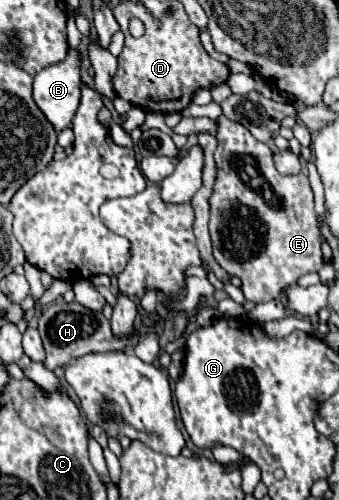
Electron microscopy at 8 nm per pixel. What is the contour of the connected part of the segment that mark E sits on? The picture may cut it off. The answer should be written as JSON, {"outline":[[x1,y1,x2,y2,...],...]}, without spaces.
{"outline":[[219,115,217,117,217,149,215,149,215,163,217,163,217,177,215,177,215,185,213,185,213,193,209,197,209,233,211,233,211,241,213,241,213,257,215,261,219,263,221,269,227,271,229,279,237,277,241,279,241,293,245,295,247,301,253,301,253,303,263,303,263,301,273,301,281,295,283,287,295,283,301,275,305,273,317,273,321,267,323,267,323,253,321,253,321,235,319,235,319,225,317,225,317,213,315,213,315,207,313,207,313,191,311,191,311,185,309,185,309,179,307,175,283,175,277,171,275,167,275,161,273,161,273,151,269,149,269,145,257,141,251,131,247,127,243,127,241,123,237,121,231,121,227,119,225,115]]}

